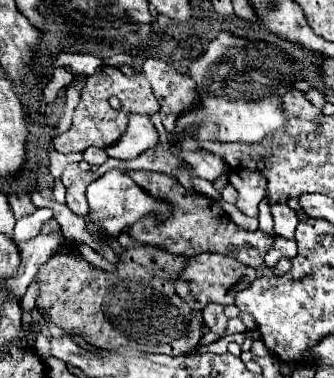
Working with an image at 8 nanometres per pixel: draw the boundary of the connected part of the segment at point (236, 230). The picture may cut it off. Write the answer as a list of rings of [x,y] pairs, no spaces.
[[[130,171],[128,173],[134,181],[140,183],[142,189],[150,191],[150,195],[166,199],[168,203],[174,205],[174,215],[166,223],[158,223],[154,217],[140,219],[128,233],[132,239],[140,243],[150,243],[150,245],[160,245],[168,249],[170,253],[180,253],[180,255],[200,255],[200,253],[220,253],[226,257],[234,257],[244,265],[250,267],[262,267],[264,265],[264,255],[272,249],[272,239],[266,237],[262,231],[246,231],[238,227],[220,207],[220,203],[200,195],[200,193],[188,193],[180,181],[172,175],[166,173],[156,173],[156,171]]]

